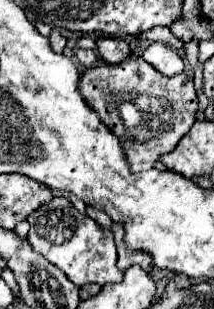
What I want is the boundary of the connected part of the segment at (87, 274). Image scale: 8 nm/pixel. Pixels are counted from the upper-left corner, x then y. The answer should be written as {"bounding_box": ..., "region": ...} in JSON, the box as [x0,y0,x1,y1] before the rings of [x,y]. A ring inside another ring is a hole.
{"bounding_box":[27,198,123,286],"region":[[[53,198],[43,204],[35,214],[27,218],[31,224],[27,242],[35,252],[55,264],[73,284],[83,286],[89,282],[95,284],[113,284],[123,280],[123,272],[117,270],[117,252],[111,230],[103,230],[87,214],[81,214],[69,200]]]}

